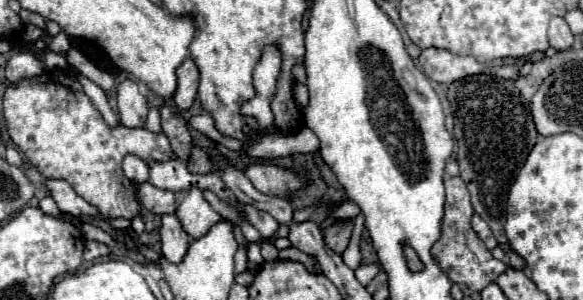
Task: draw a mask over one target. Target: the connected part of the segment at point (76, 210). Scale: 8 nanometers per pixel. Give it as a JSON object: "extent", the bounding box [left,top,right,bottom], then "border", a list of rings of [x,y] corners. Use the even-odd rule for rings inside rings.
{"extent":[47,179,99,217],"border":[[[51,179],[51,181],[47,181],[47,187],[49,187],[51,197],[55,199],[57,207],[61,209],[61,213],[67,213],[67,215],[73,215],[73,217],[81,217],[81,215],[95,217],[99,213],[97,207],[93,207],[83,197],[79,197],[67,181]]]}

